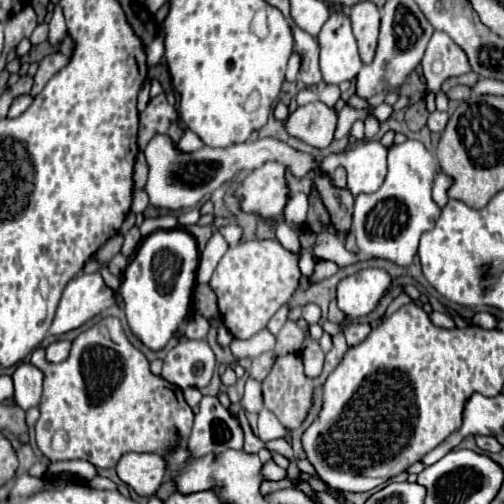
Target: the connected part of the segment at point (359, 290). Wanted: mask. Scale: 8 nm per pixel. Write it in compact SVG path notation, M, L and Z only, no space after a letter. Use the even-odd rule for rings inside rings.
M366 268L338 284L338 308L350 318L368 316L386 290L392 284L392 276L382 268Z

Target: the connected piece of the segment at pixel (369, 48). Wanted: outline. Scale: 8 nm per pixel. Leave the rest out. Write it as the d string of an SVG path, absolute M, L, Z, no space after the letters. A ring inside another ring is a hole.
M356 4L350 14L352 30L358 42L360 60L364 64L370 64L374 60L376 52L376 40L378 40L378 28L380 28L380 10L372 4Z

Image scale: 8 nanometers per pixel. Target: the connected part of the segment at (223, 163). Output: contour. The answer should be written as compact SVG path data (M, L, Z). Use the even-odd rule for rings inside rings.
M156 134L148 142L144 154L148 160L148 170L150 170L144 190L150 198L150 206L166 208L166 210L194 208L214 188L228 182L236 170L258 168L260 164L264 164L268 160L278 160L296 178L304 178L310 172L314 172L314 158L310 154L294 150L292 146L288 146L286 142L280 142L276 138L260 138L256 142L232 144L226 148L202 146L196 152L182 152L182 150L178 150L178 146L172 142L172 138L168 134Z

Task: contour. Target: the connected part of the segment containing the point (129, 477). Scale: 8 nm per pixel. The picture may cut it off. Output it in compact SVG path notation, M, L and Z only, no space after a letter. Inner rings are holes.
M128 452L120 458L116 472L140 496L154 496L166 476L166 460L160 452Z

